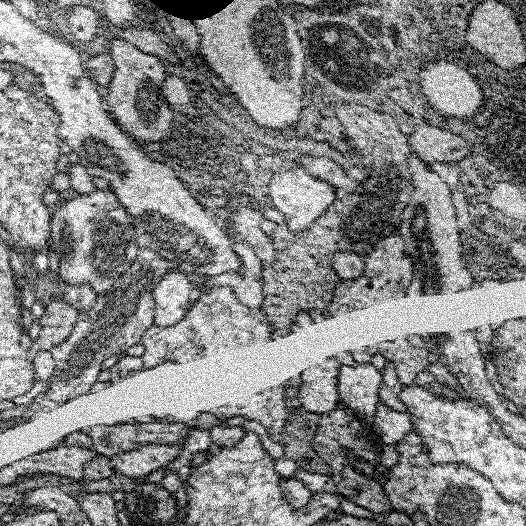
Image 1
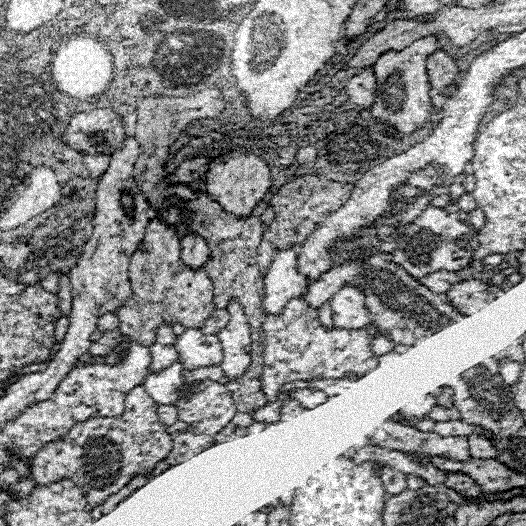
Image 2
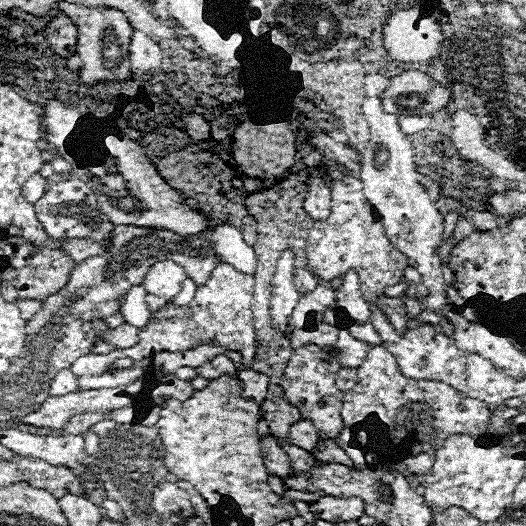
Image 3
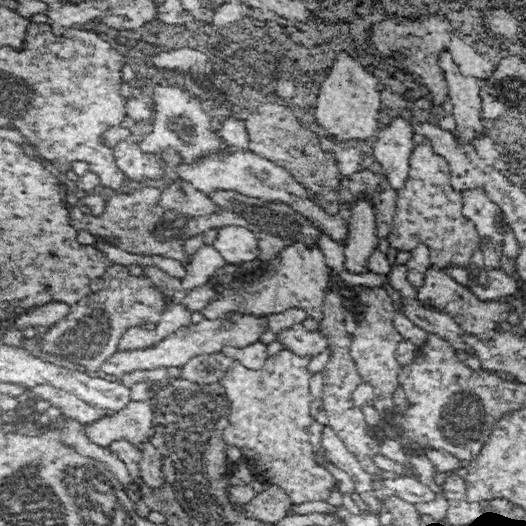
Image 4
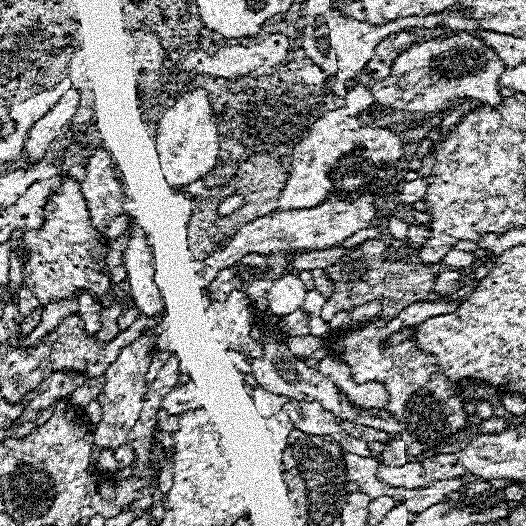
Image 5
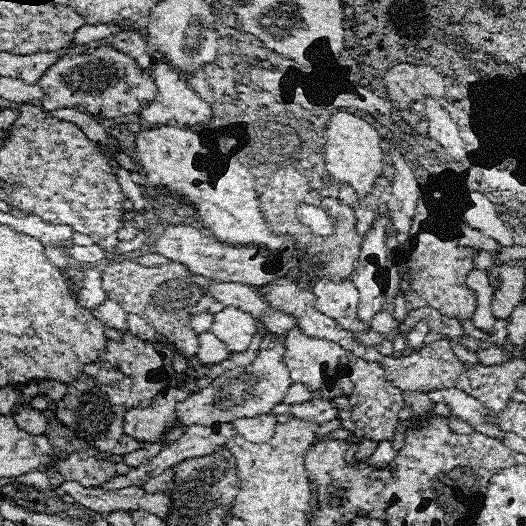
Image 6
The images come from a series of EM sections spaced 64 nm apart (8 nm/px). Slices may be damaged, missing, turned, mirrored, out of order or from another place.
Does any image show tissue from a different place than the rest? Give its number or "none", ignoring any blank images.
none

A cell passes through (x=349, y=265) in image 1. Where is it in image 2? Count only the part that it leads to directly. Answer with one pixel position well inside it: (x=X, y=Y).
(x=194, y=252)

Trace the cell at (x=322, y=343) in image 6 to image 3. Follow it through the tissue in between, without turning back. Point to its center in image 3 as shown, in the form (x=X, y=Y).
(x=222, y=313)

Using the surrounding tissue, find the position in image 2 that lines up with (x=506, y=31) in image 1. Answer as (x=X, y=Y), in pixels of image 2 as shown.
(x=23, y=2)

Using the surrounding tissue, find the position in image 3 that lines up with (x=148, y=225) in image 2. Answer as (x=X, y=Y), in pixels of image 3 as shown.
(x=360, y=186)

